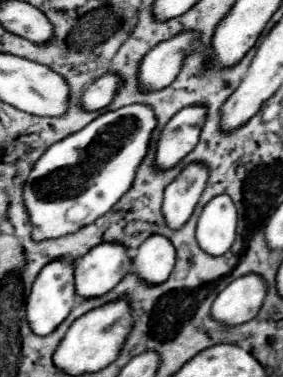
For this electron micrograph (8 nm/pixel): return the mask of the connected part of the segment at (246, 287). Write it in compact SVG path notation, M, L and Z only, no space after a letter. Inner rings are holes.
M245 274L233 280L213 302L211 316L227 326L249 322L257 316L267 294L267 282L259 274Z

